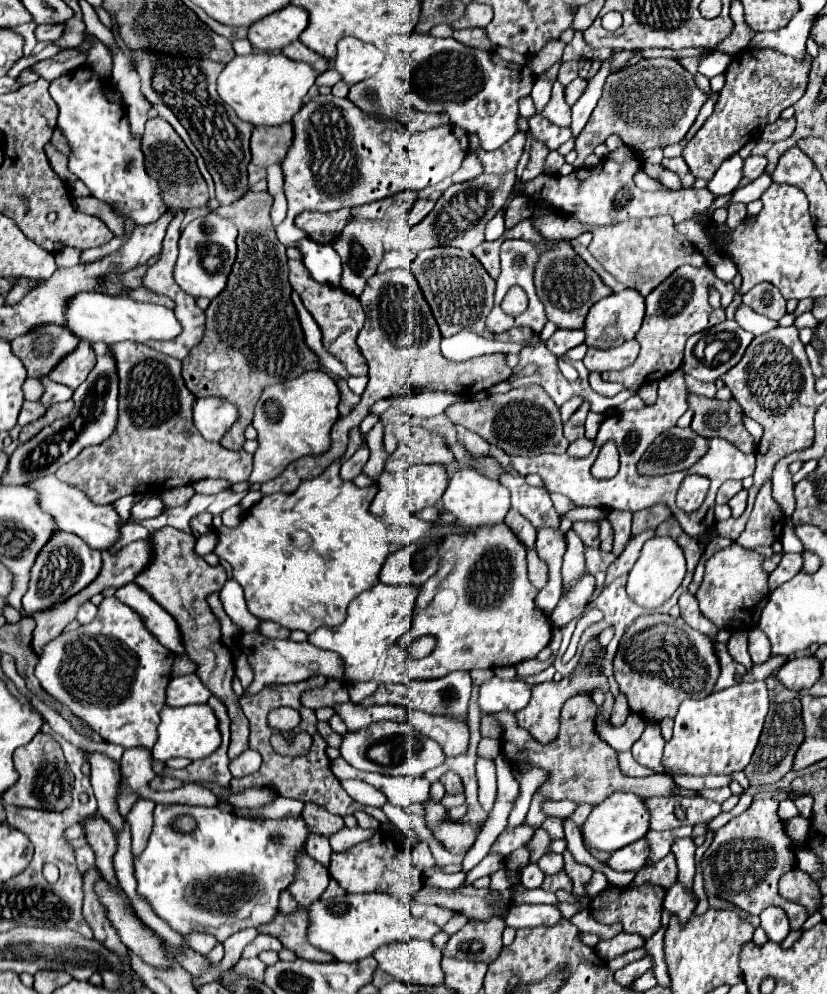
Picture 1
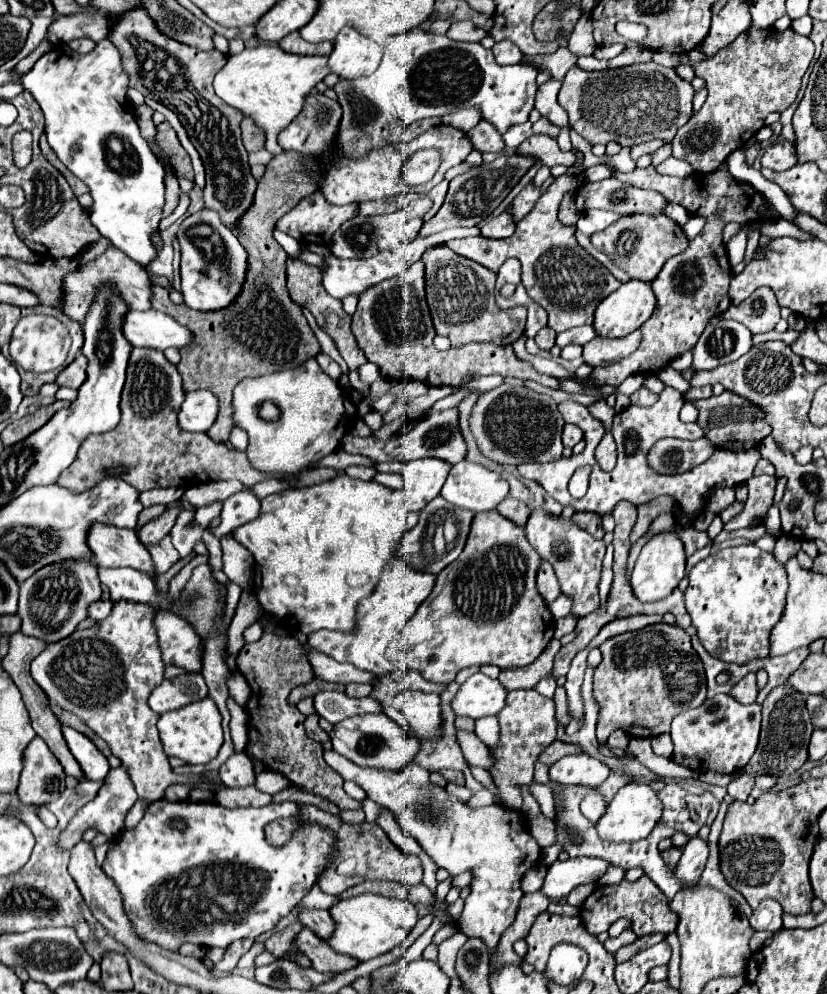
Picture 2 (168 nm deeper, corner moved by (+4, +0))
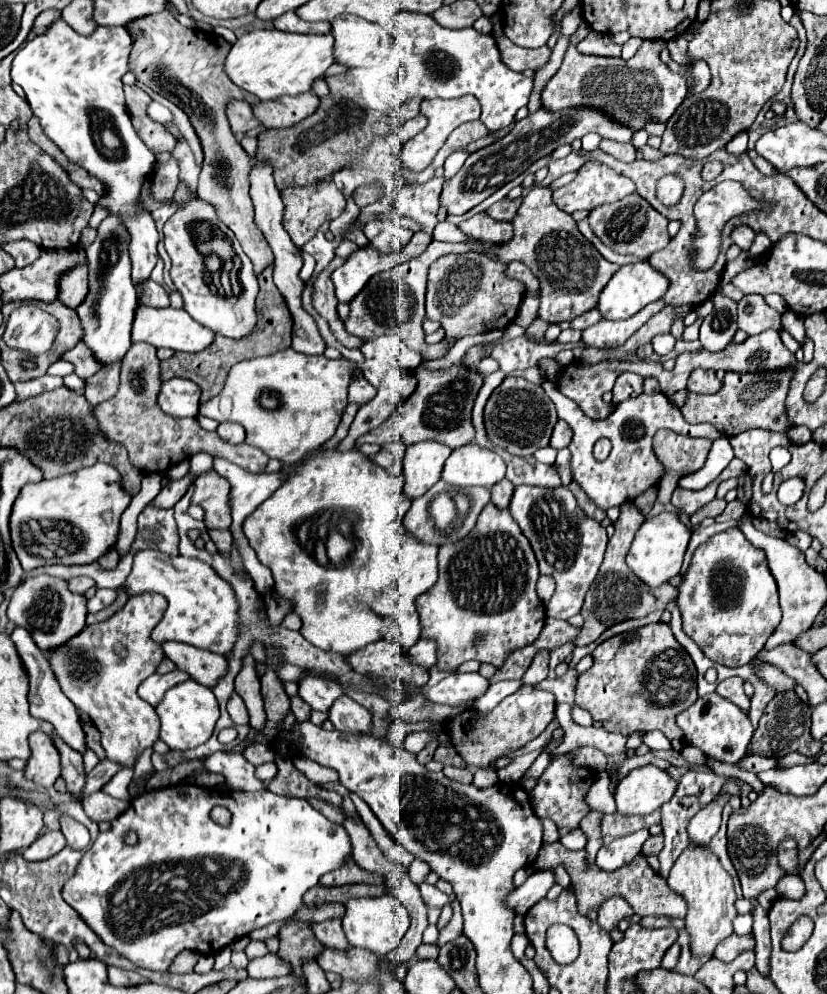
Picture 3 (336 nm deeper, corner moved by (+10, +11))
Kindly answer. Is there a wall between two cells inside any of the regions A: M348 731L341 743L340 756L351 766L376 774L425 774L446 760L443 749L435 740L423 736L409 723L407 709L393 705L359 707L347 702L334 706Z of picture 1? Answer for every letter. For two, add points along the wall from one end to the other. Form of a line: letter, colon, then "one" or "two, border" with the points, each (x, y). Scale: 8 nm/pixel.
A: two, border (408, 723), (384, 720), (375, 722), (361, 730), (348, 731)

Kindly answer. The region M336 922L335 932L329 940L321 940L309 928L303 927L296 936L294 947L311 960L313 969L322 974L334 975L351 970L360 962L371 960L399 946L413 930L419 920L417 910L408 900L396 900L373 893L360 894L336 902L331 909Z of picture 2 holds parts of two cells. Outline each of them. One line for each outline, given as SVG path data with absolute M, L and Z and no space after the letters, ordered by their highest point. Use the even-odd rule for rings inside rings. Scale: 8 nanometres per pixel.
M373 893L360 894L360 896L338 901L331 906L329 912L332 919L336 922L335 932L332 933L329 940L326 940L329 946L335 952L353 956L353 958L356 958L360 962L371 960L371 958L374 959L376 956L381 956L386 952L391 952L393 948L399 946L407 938L410 934L409 932L413 930L420 918L414 904L410 901L396 900L395 898L379 896Z
M303 927L296 936L294 947L311 960L313 969L322 974L334 975L351 970L358 966L360 961L353 956L335 952L328 942L318 938L309 928Z

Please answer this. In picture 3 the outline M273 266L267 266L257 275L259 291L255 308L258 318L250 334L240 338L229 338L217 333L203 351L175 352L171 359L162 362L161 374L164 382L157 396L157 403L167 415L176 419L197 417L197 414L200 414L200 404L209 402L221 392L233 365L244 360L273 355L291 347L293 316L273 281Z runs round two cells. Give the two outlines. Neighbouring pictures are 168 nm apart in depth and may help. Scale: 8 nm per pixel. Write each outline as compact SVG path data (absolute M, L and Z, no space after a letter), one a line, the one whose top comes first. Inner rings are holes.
M273 264L262 269L261 274L257 275L259 291L255 301L257 322L254 329L244 337L229 338L221 333L214 336L213 341L197 353L175 352L171 359L162 362L162 381L173 378L185 378L200 386L202 395L200 402L205 404L216 397L223 389L229 370L244 360L273 355L291 347L293 316L289 311L283 295L277 289L273 281Z
M173 378L163 382L157 403L167 415L176 418L193 418L200 414L202 391L195 381Z

